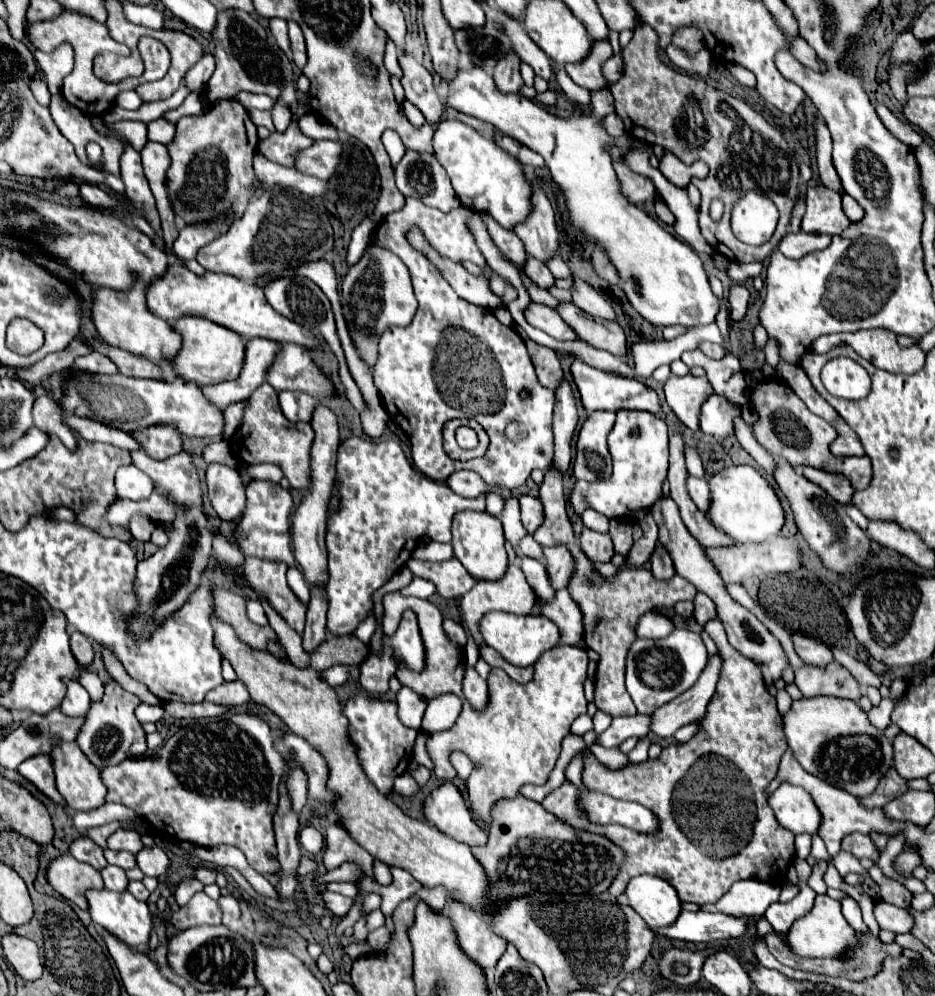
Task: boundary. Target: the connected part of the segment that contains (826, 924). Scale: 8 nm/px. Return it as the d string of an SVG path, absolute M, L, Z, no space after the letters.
M827 894L816 896L813 910L805 918L799 918L791 926L791 930L787 934L787 940L789 940L791 952L799 958L851 960L853 958L851 952L859 946L857 932L849 926L849 922L845 920L845 916L841 912L841 902L837 902Z

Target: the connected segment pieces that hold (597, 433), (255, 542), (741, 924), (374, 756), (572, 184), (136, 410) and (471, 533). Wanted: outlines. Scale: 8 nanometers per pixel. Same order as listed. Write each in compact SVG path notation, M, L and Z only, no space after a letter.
M591 412L579 430L577 458L573 476L577 480L607 480L611 476L611 454L607 450L607 434L615 424L613 412Z
M271 480L247 484L247 506L233 530L233 542L245 556L285 562L287 566L299 566L291 548L291 510L293 498L289 490L283 490L279 484Z
M681 912L677 922L669 928L655 928L657 934L685 940L685 942L719 942L741 938L749 928L747 916L711 914L711 912Z
M359 690L357 696L351 698L343 710L345 718L349 720L347 736L351 738L357 760L363 766L363 772L367 774L371 784L381 794L391 794L393 792L393 780L397 776L401 776L403 772L407 772L407 768L411 764L413 742L417 736L415 730L403 728L403 724L399 722L397 710L398 706L395 702L369 698L363 690Z
M471 68L459 72L447 86L445 104L457 112L475 116L497 126L507 136L513 136L527 148L545 158L551 170L553 182L565 196L567 216L571 226L581 230L587 240L599 244L605 250L611 264L623 282L623 290L631 306L655 326L703 326L715 320L717 298L711 292L707 274L697 252L683 240L671 236L657 220L647 212L623 198L619 178L611 164L611 152L607 148L619 148L627 152L631 137L626 132L613 138L603 128L603 118L613 112L613 96L607 88L591 91L591 112L561 118L547 112L533 100L521 94L501 94L495 88L493 78L483 68Z
M123 374L115 376L73 376L61 406L67 412L77 416L99 418L105 424L111 424L119 430L131 432L135 428L147 428L151 424L175 424L177 430L185 436L203 436L203 438L217 438L229 440L223 434L225 428L225 414L219 408L211 408L207 398L203 396L201 386L187 384L187 380L173 378L169 380L143 380L143 378L127 378Z
M459 512L453 518L453 550L459 562L473 574L477 580L487 578L495 580L501 578L505 568L507 568L507 550L505 550L505 536L503 536L503 524L499 518L491 516L489 512Z

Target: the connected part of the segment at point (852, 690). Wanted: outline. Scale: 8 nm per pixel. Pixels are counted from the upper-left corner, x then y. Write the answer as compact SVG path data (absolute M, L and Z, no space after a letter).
M837 662L827 668L803 666L795 672L795 684L803 692L805 698L813 696L837 696L837 698L861 698L861 688L851 672Z

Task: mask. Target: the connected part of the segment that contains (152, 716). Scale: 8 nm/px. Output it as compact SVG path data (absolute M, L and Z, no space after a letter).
M139 704L135 708L135 716L141 724L145 722L157 722L163 716L163 708L161 706L149 706L149 704Z

